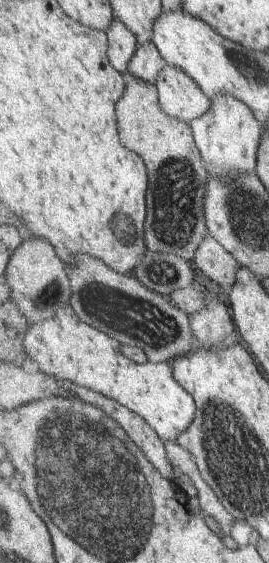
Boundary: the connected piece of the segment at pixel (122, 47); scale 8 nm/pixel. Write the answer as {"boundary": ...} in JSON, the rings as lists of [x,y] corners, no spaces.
{"boundary":[[[119,18],[111,23],[108,30],[110,42],[108,55],[111,64],[123,75],[129,72],[128,66],[139,46],[135,33]]]}

